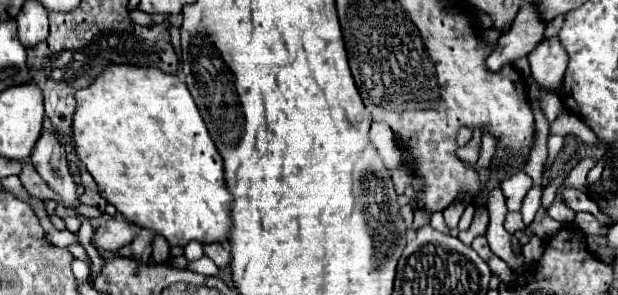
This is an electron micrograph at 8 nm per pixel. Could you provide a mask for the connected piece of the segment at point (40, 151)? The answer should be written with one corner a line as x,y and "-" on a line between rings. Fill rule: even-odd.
43,130
33,152
31,160
39,176
49,184
51,190
55,190
65,204
75,204
79,202
75,190
75,182
69,174
67,160
65,160
65,148
59,142
57,134
51,130

